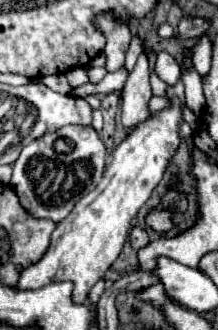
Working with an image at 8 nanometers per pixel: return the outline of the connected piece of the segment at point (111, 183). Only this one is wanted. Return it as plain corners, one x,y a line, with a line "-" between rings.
179,80
175,86
167,86
165,98
169,100
169,106
151,114
145,122
137,124
125,140
113,150
111,162
105,168
103,180
97,184
97,188
89,194
85,194
71,214
57,224
51,236
51,246
47,248
45,256
29,266
25,272
21,272
21,280
17,288
41,288
45,284
55,282
57,270
63,268
61,280
71,280
75,284
73,288
73,300
77,304
83,304
87,300
89,290
99,282
99,278
105,276
109,266
117,260
129,230
131,220
139,212
139,208
149,200
155,186
161,182
169,162
179,150
181,138
179,138
179,122
183,120
183,106
185,106
185,92
183,82

